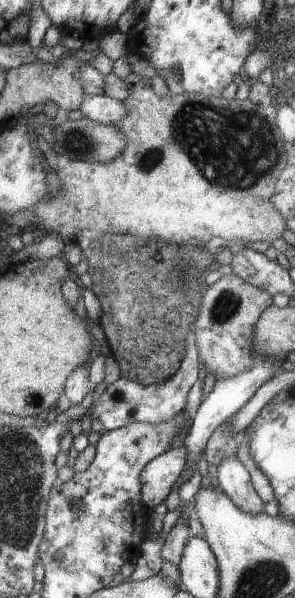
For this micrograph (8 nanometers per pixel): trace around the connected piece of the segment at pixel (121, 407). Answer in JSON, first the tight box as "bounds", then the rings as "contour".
{"bounds":[90,328,202,430],"contour":[[[188,328],[187,353],[183,356],[183,362],[179,370],[172,374],[168,380],[160,384],[150,384],[144,386],[132,380],[118,377],[111,384],[106,385],[104,392],[92,402],[90,406],[90,418],[92,421],[101,422],[103,430],[112,430],[132,423],[152,423],[160,424],[176,416],[178,412],[184,410],[188,390],[196,381],[198,371],[202,369],[198,360],[198,350],[194,344],[194,328]]]}

